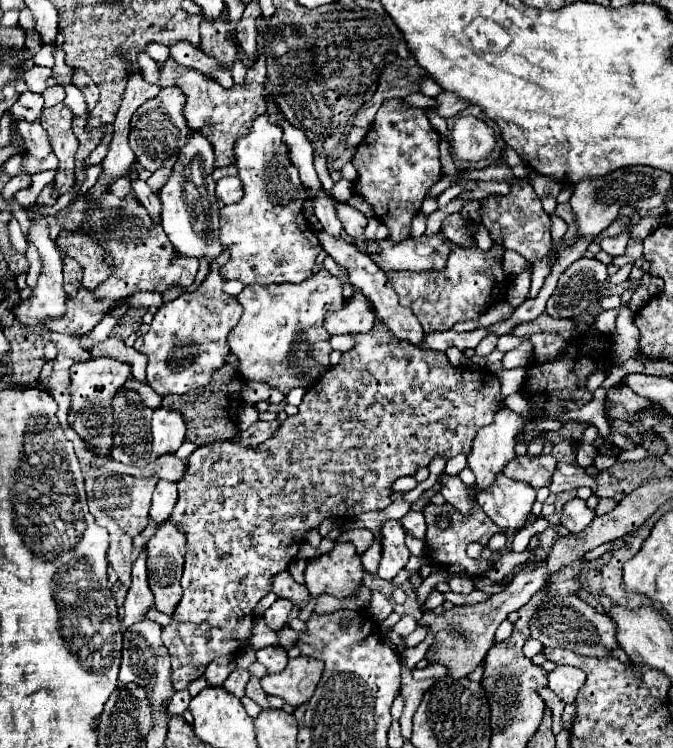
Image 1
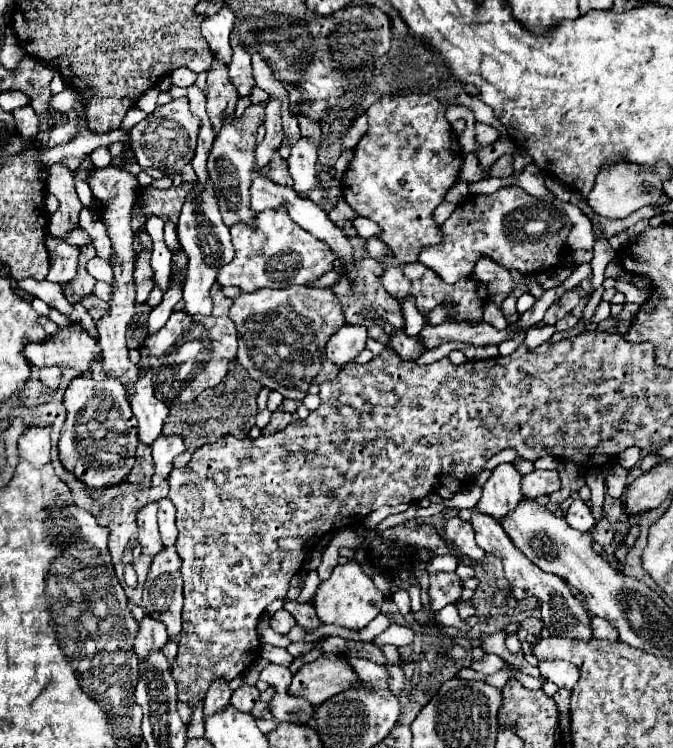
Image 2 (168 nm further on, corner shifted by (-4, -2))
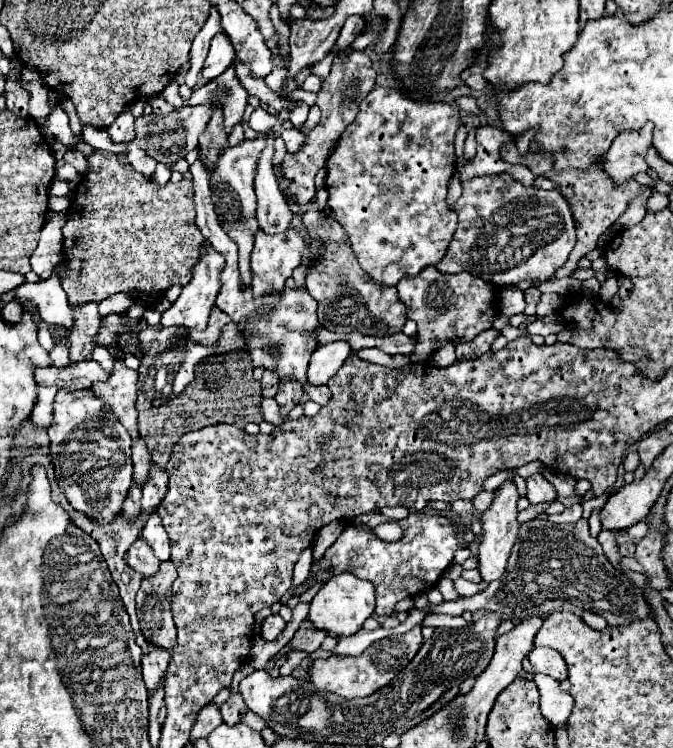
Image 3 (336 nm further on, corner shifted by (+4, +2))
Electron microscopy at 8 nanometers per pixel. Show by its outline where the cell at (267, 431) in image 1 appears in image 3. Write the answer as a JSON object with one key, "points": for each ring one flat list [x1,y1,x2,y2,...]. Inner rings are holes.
{"points":[[287,377,287,381,279,381,279,393,275,401,281,407,281,413,287,415,295,405,299,405,301,395,303,395,303,387,299,385,299,381,295,381,295,377]]}

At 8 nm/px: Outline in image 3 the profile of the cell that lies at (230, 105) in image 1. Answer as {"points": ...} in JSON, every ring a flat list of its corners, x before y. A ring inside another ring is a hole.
{"points":[[266,140,262,141,241,141,237,147,227,147,219,161,217,161,217,169,209,175,211,181,211,193,213,193,213,203,215,203,215,213,219,217,221,227,225,229,225,233,237,243,239,247,239,271,241,271,241,279,243,285,249,287,251,285,251,267,249,267,249,257,251,257,251,249,253,249,253,239,255,233,259,231,259,225,255,221,255,209,257,209,257,201,255,201,255,191,253,191,253,179,255,179,255,161,259,159,259,153,263,151,267,145]]}

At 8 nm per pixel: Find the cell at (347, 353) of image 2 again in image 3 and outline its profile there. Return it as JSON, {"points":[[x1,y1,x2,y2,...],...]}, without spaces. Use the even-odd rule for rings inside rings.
{"points":[[335,341,319,347,311,355,309,371,307,371,307,381,311,385,325,385,337,369,345,363,345,359,351,355,351,349,345,341]]}

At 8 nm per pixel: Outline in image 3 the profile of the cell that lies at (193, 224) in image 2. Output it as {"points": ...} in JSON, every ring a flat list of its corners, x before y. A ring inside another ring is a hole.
{"points":[[207,245,207,253,199,259,199,263,193,269,191,283,183,287,179,299,161,313,161,325,163,327,187,327,187,329,197,329,203,331,209,321,209,313,215,305,215,297,219,293,219,273,225,269,225,257,219,255,211,245]]}

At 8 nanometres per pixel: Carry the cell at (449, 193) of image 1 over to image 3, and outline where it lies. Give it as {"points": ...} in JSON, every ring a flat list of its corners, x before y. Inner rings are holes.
{"points":[[538,129,528,130,524,134,516,138,516,146,521,155,525,155,528,152,529,145,537,132]]}

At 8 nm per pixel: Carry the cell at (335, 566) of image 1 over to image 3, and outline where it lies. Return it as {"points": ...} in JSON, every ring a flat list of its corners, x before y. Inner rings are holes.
{"points":[[341,573,341,575,335,575,317,591,309,607,309,619,315,629,325,631,331,637,349,637,349,635,355,635,363,627,363,621,371,617,373,611,375,611,373,585,351,573]]}

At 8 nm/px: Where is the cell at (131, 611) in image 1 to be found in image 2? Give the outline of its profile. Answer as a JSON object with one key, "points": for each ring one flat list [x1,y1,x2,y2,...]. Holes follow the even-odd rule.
{"points":[[145,615,139,621,139,629,135,635,135,653,139,659,145,659,151,649,161,649,167,643,167,629,163,629,161,621,155,621,151,615]]}

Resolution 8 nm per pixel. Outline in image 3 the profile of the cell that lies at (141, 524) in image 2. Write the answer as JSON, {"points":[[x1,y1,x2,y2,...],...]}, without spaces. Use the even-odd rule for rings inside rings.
{"points":[[139,537,131,547,129,547,129,553,127,553,127,565,141,573,143,577,153,577,159,569,159,561,157,557,151,553,149,545]]}

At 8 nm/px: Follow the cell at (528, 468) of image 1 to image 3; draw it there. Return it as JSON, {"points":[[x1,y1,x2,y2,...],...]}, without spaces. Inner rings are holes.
{"points":[[535,473,527,479,527,499,537,505,537,503,551,503,557,499,557,491,555,487,541,475]]}

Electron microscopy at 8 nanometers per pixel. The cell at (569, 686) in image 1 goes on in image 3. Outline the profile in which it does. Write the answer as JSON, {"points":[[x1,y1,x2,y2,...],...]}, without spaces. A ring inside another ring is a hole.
{"points":[[535,647,531,653,529,653,529,661,531,665,539,671,539,673,545,673,557,681,563,681,567,679,567,667,565,667,565,659,549,649,549,647]]}

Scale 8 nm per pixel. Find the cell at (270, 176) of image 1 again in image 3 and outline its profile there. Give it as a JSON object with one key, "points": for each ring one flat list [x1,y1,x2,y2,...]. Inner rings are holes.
{"points":[[289,227,285,233,279,235,267,235,259,231,255,235,255,247,251,255,251,271,253,271,253,295,263,297,267,293,281,293,285,289,285,281,291,277,293,269,301,263,301,259,307,255,309,243,305,241,303,233]]}

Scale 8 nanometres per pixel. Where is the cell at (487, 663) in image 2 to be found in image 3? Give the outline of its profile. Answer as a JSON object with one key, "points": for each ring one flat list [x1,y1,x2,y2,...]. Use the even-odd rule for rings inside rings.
{"points":[[537,673,533,677,539,693,541,693,541,713,551,725,565,723,573,709,573,697,569,691,563,691,559,683,547,675]]}

